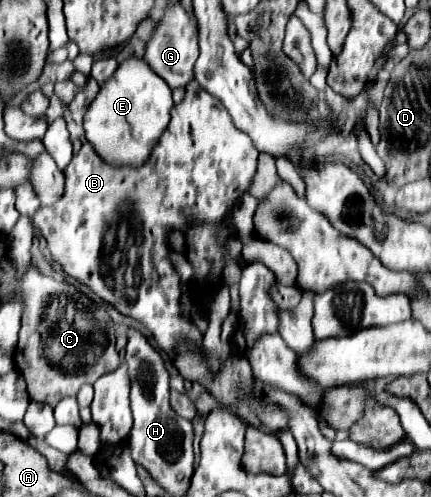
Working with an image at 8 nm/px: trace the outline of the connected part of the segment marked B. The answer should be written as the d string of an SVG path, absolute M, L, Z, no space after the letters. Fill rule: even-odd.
M191 81L183 101L171 109L167 131L163 131L151 157L141 167L133 169L131 165L109 165L97 155L91 143L83 143L81 151L65 169L67 183L61 201L51 207L41 207L33 215L33 225L43 233L53 259L63 267L65 273L85 283L99 299L115 305L121 313L143 323L151 331L159 349L163 349L169 357L175 341L187 337L199 345L201 353L207 355L209 365L217 371L221 363L213 359L201 345L201 335L197 329L181 317L181 277L167 259L165 243L171 229L185 231L191 221L215 223L227 217L235 201L251 187L257 169L257 157L259 151L253 139L235 127L225 105L205 91L197 81Z

